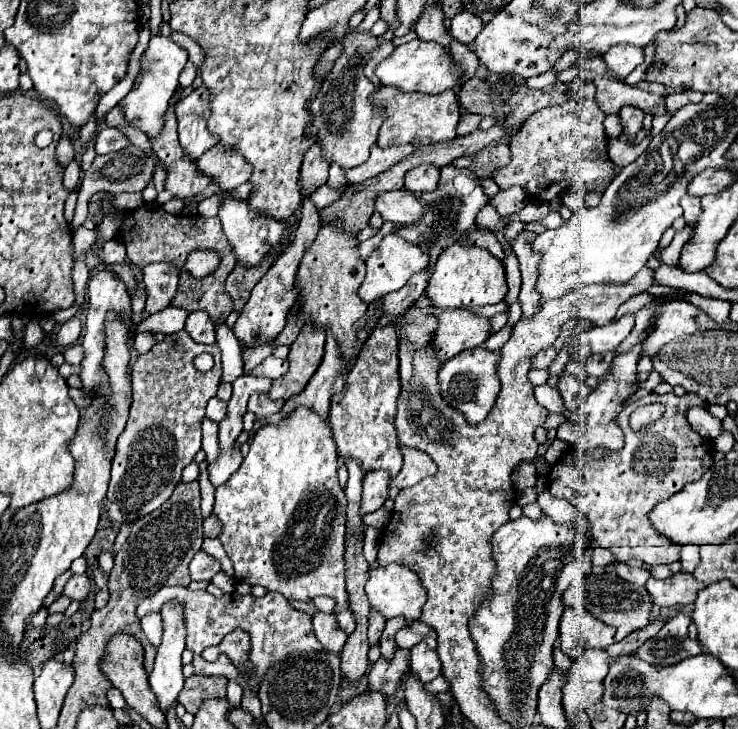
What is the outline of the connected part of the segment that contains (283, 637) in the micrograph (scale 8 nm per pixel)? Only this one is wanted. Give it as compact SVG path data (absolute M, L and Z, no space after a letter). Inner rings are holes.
M164 586L156 594L144 598L138 606L138 616L148 616L152 612L162 610L162 604L178 600L184 608L184 624L186 624L186 648L194 654L194 674L200 676L226 676L228 680L234 680L244 690L258 692L260 682L268 668L278 664L280 660L288 658L292 652L316 652L320 650L320 642L314 636L312 630L312 616L308 616L302 610L296 610L282 594L268 592L262 598L256 598L252 594L240 596L240 594L224 594L220 598L208 594L206 590L190 590L182 586ZM236 628L242 628L250 634L250 652L248 660L252 662L252 670L244 672L232 664L232 660L226 654L220 654L214 662L206 662L202 658L202 652L208 646L218 646L226 634L234 632Z

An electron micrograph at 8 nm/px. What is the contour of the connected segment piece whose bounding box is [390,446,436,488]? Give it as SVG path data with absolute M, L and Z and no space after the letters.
M402 446L400 450L404 456L404 466L402 466L400 474L390 480L390 486L410 488L410 486L418 484L420 480L436 474L436 464L432 462L432 458L428 454L414 450L414 448L406 448L406 446Z

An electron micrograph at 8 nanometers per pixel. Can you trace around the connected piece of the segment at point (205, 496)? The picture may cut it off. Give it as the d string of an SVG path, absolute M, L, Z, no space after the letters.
M206 461L199 464L200 475L198 482L201 491L201 513L203 519L208 518L212 513L215 494L215 487L211 484L208 478L207 465L208 463Z

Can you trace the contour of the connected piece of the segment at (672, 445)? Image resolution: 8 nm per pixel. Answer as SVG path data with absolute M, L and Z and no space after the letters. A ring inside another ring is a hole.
M650 394L640 398L638 402L626 406L616 422L624 432L624 448L612 452L610 456L588 458L584 464L576 462L558 462L550 468L550 494L554 498L564 498L574 504L592 524L592 534L598 546L614 548L612 554L616 560L638 558L650 566L656 564L672 564L680 560L680 546L664 540L648 522L648 512L652 506L674 492L680 492L684 484L700 480L712 466L712 444L704 440L686 420L688 406L704 406L704 400L696 394ZM652 402L660 402L664 406L664 414L652 426L634 432L628 426L628 416L638 406L648 406ZM634 466L646 466L644 472L638 472Z

